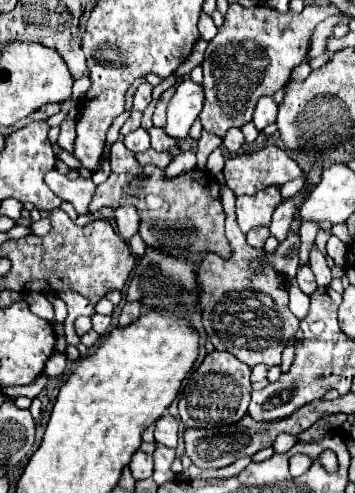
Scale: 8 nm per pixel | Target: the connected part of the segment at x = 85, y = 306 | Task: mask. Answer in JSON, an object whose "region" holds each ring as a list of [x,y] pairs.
{"region":[[[64,290],[64,292],[58,292],[58,296],[60,296],[60,300],[64,300],[64,304],[68,306],[68,324],[66,324],[66,330],[74,330],[74,320],[78,318],[78,316],[94,316],[96,314],[96,310],[94,310],[94,304],[88,300],[88,298],[84,298],[82,294],[78,294],[78,292],[74,292],[74,290]]]}

